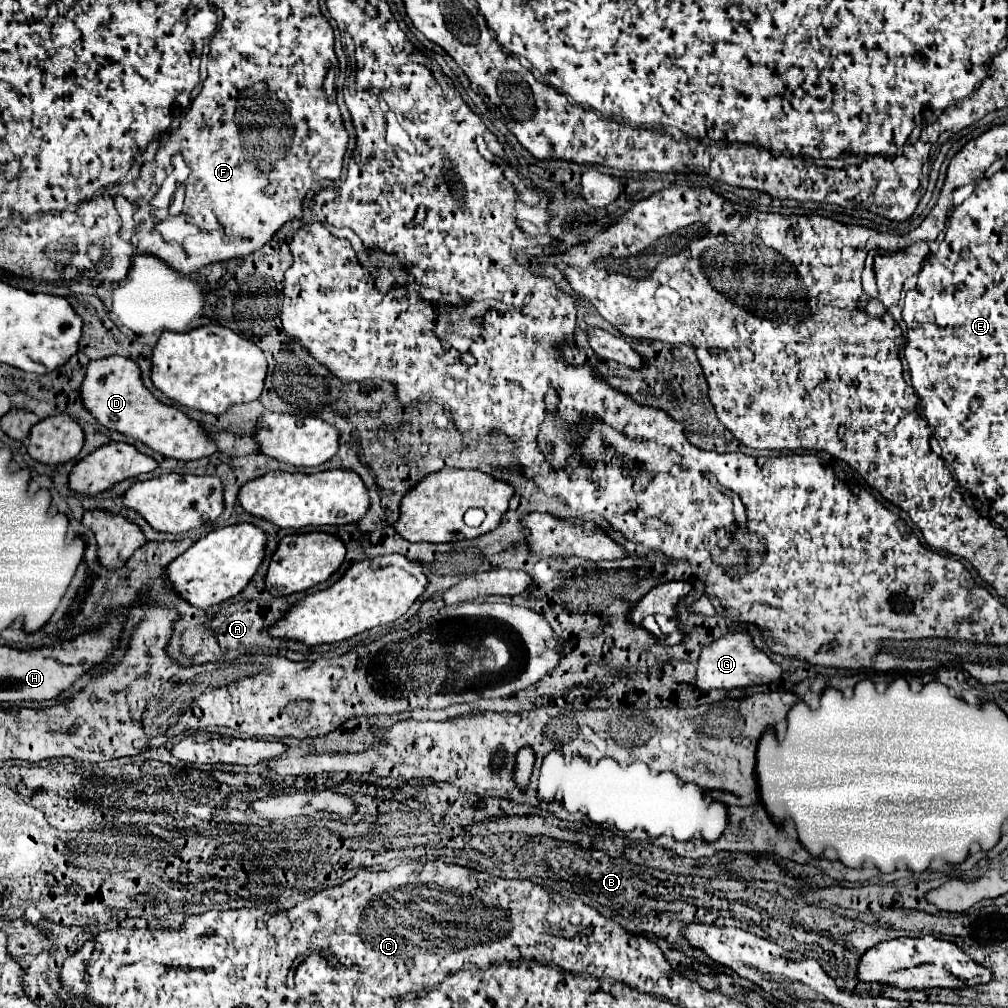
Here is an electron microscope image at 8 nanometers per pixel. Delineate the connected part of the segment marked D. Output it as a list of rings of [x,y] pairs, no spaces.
[[[111,355],[99,361],[89,361],[81,383],[81,401],[85,409],[107,429],[131,435],[165,457],[201,459],[217,451],[217,447],[205,439],[205,433],[197,427],[197,421],[189,419],[185,413],[181,417],[179,407],[161,403],[143,387],[139,367],[127,357]]]

